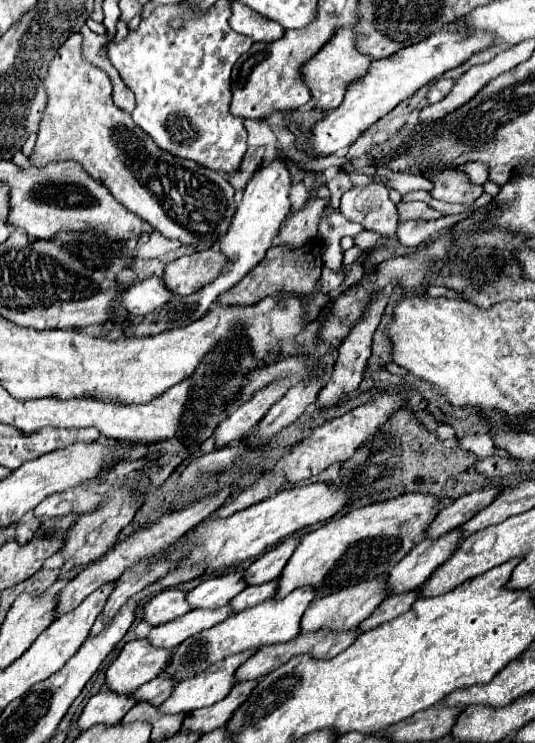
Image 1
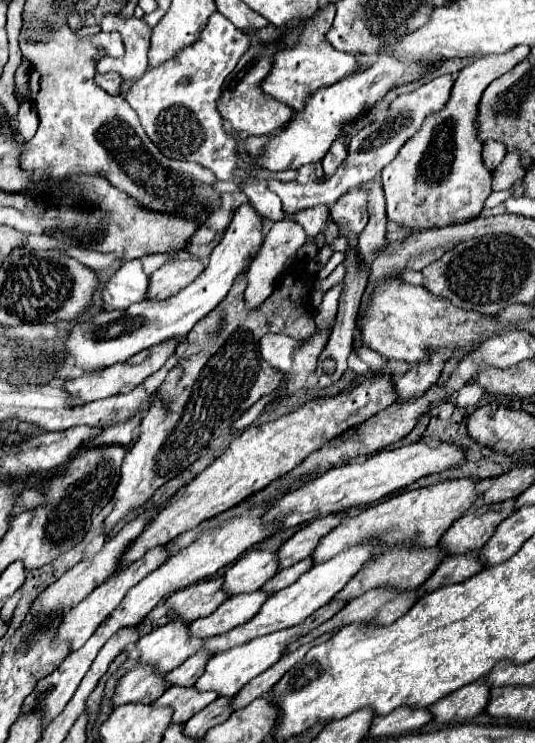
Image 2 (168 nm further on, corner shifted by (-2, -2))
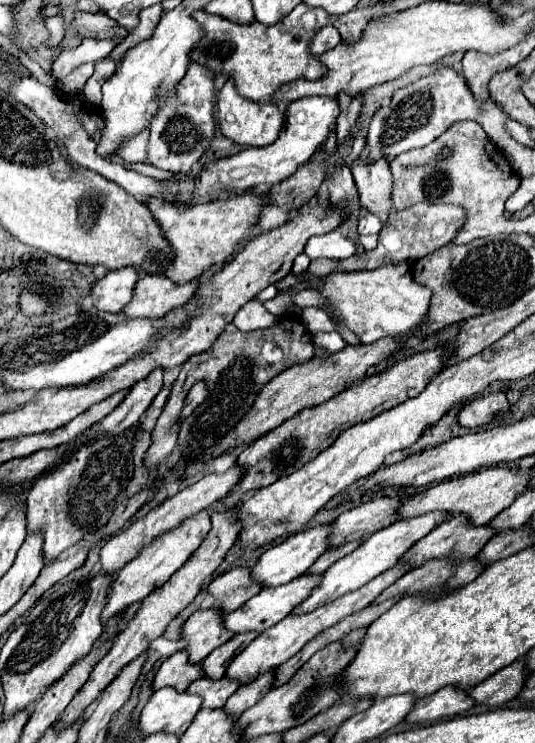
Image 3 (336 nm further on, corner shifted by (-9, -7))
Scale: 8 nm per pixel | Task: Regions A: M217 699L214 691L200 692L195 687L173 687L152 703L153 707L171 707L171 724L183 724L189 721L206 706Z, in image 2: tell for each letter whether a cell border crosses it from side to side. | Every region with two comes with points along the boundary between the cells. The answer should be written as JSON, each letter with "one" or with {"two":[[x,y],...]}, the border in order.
{"A":"one"}

